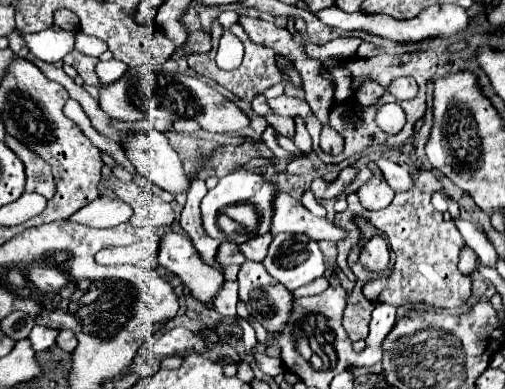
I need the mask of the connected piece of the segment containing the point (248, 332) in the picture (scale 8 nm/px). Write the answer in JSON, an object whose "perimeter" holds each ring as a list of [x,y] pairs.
{"perimeter":[[[237,316],[236,320],[237,320],[237,322],[239,322],[239,325],[243,329],[242,341],[244,343],[246,351],[249,354],[252,354],[253,346],[255,346],[255,344],[257,342],[255,331],[247,320],[245,320],[239,316]]]}

